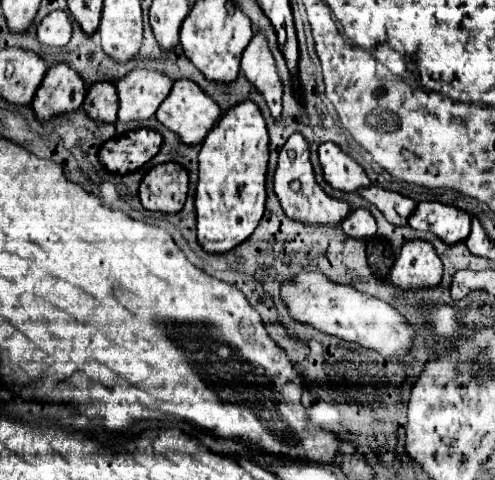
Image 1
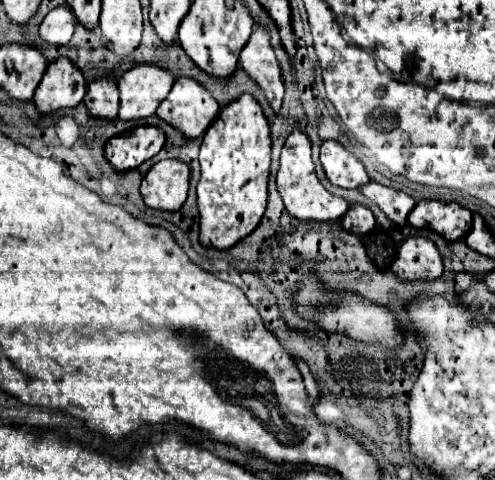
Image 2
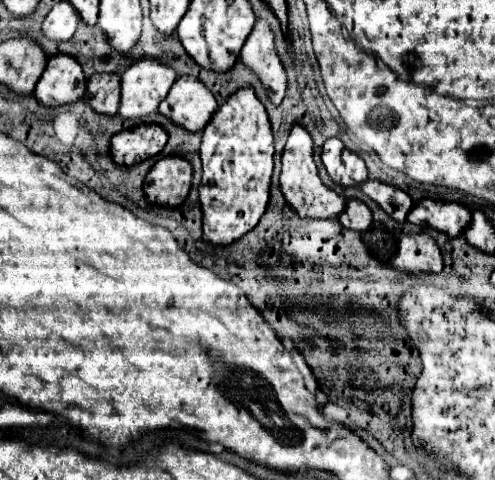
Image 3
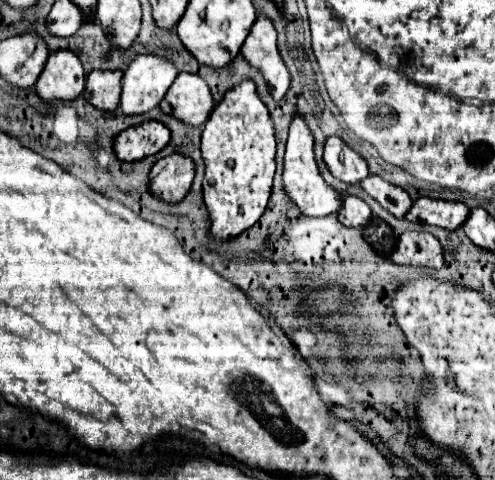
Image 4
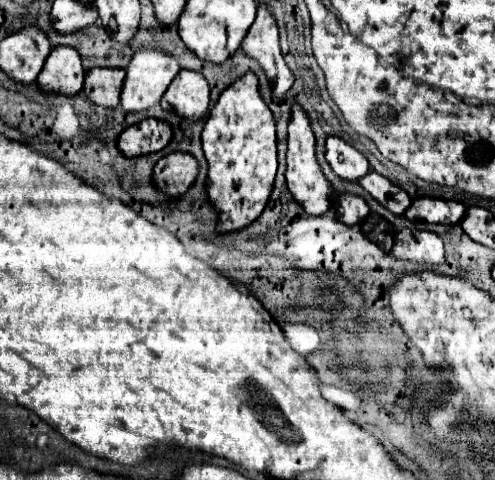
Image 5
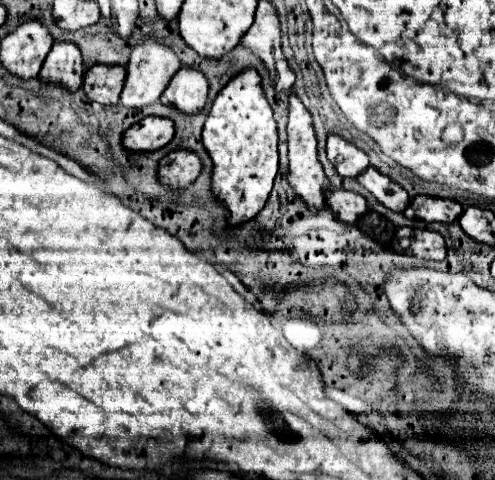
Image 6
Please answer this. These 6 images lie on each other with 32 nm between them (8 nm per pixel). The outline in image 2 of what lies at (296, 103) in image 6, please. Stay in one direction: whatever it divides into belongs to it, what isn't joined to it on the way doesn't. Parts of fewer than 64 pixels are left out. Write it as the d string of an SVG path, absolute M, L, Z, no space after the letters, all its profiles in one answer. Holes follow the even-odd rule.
M292 130L288 136L280 154L280 170L276 182L286 210L298 220L340 220L340 216L344 216L348 210L348 202L344 198L334 196L320 184L312 162L312 142L302 130Z

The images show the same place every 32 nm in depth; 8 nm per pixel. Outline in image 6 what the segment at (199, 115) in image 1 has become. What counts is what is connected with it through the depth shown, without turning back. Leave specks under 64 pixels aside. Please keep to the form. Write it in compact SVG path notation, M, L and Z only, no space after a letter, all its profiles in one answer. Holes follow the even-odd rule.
M182 66L162 92L160 102L176 106L180 112L194 114L206 106L206 94L208 82L204 80L204 74L196 72L196 68Z

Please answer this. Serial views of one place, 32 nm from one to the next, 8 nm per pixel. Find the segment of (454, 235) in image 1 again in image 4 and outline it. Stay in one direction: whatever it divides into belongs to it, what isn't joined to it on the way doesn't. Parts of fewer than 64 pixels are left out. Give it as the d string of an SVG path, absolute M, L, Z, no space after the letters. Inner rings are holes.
M418 198L406 214L410 222L424 222L434 224L446 230L456 230L468 218L468 206L462 202L448 202L448 200L434 200L434 198Z

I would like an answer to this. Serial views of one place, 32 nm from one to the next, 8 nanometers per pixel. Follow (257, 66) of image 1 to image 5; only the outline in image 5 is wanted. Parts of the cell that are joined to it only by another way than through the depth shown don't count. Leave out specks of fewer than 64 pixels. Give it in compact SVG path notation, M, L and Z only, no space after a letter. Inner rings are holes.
M268 4L258 6L256 20L242 40L242 48L266 70L276 96L282 96L290 90L290 86L294 84L294 74L286 66L280 52L280 32L272 12L268 12Z

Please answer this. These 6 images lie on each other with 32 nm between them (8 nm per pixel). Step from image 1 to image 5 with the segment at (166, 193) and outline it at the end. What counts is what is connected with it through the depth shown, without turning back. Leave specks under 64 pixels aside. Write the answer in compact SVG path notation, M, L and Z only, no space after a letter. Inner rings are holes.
M170 152L154 168L154 184L172 196L186 192L198 176L198 160L188 152Z

